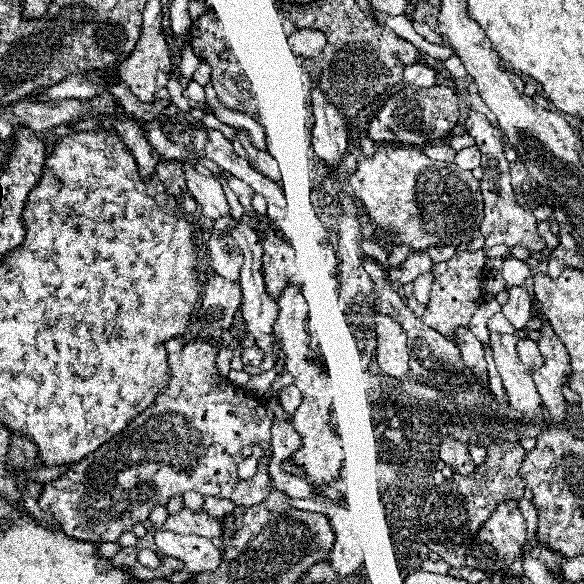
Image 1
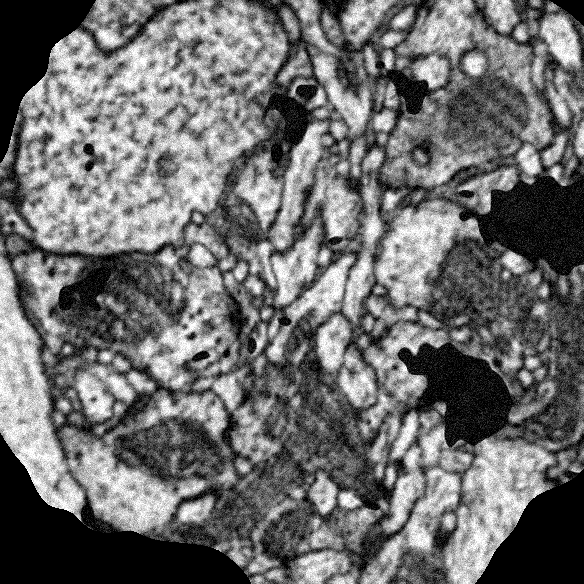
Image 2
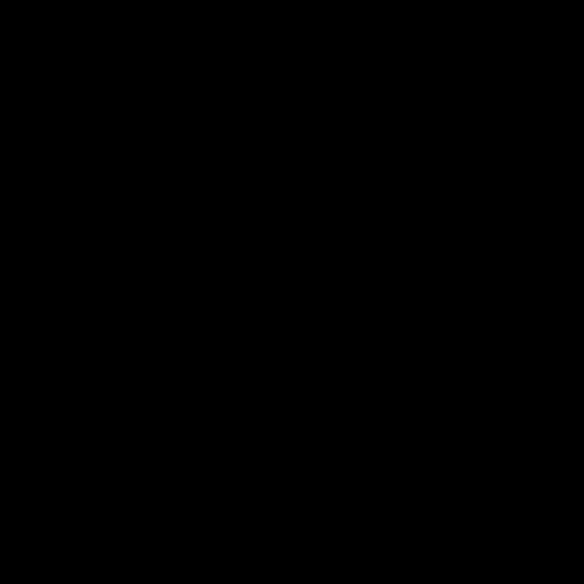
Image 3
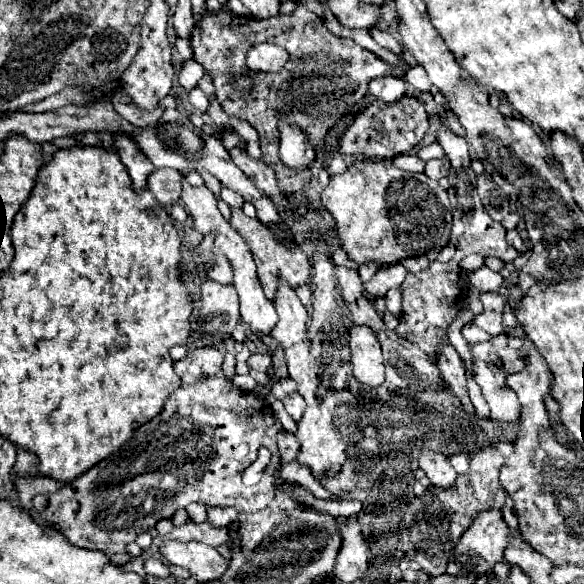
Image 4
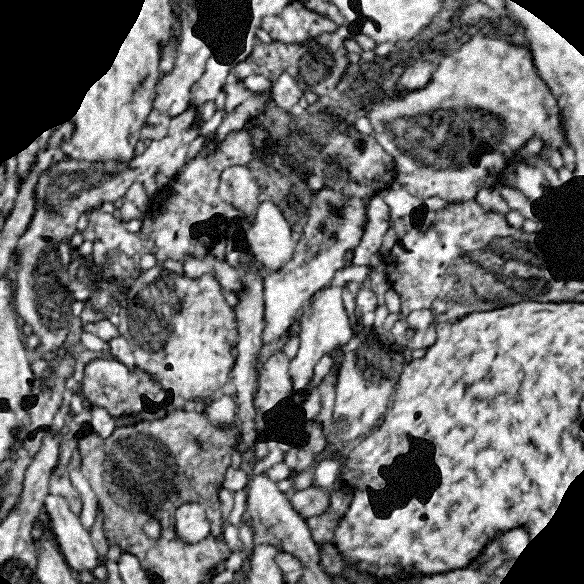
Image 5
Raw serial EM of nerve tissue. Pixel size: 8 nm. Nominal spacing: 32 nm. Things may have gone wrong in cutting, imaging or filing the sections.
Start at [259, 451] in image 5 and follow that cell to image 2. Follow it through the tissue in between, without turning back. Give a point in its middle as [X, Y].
[340, 71]

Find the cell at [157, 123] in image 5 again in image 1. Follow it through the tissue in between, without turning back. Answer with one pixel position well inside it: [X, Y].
[528, 352]

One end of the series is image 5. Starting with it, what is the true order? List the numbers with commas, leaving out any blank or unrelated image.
5, 2, 4, 1

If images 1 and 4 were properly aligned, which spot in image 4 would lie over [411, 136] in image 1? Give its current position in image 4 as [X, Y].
[379, 147]

